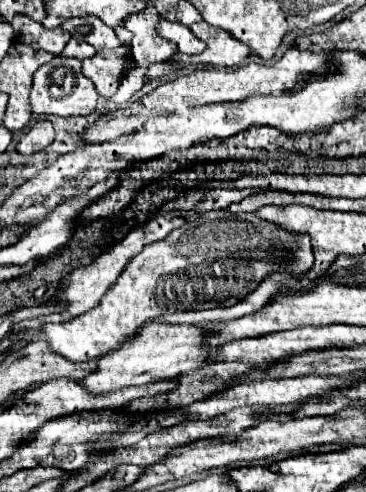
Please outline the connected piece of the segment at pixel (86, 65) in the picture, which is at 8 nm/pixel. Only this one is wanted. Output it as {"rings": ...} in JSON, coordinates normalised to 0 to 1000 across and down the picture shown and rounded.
{"rings":[[[336,89],[320,102],[265,106],[254,118],[227,122],[227,154],[238,154],[265,187],[287,199],[303,199],[320,187],[325,150],[342,142],[342,130],[358,130],[352,93]]]}

